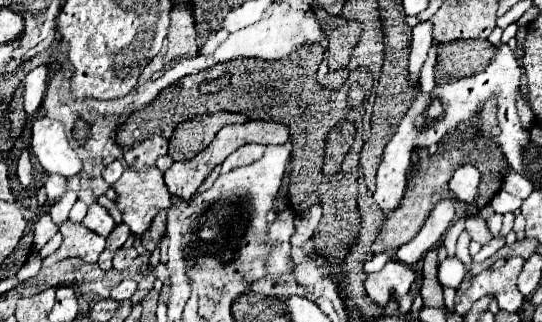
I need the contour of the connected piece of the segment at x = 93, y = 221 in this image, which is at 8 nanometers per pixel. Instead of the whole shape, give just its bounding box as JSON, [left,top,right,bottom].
[82,203,116,237]

